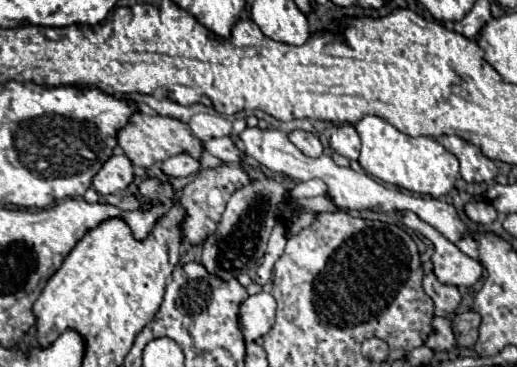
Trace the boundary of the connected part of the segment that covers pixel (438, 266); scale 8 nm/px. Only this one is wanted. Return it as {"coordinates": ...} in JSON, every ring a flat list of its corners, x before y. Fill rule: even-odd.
{"coordinates":[[397,211,395,219,433,241,433,245,435,245,435,251,431,255,433,273,443,285,471,287,481,277,481,273,483,273,481,263,471,259,469,255,465,255,455,243,449,243,449,239,445,239,437,229,429,227,429,223,421,221,411,211]]}

